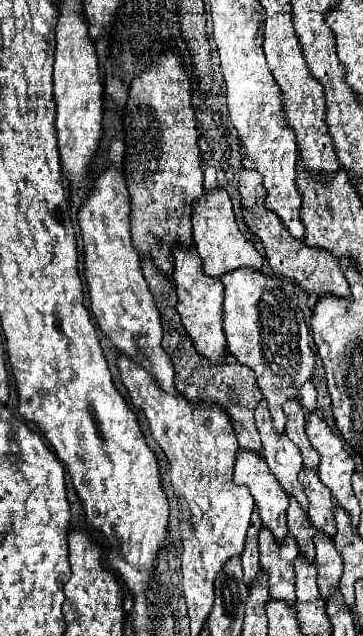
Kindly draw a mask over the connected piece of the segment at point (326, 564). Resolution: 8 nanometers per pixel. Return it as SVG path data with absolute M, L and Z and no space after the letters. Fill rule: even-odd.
M317 532L313 538L313 544L317 550L315 564L319 568L317 584L319 584L321 596L327 600L333 594L333 590L339 586L339 578L343 574L343 562L341 562L341 554L333 546L333 538L325 538L325 534Z

